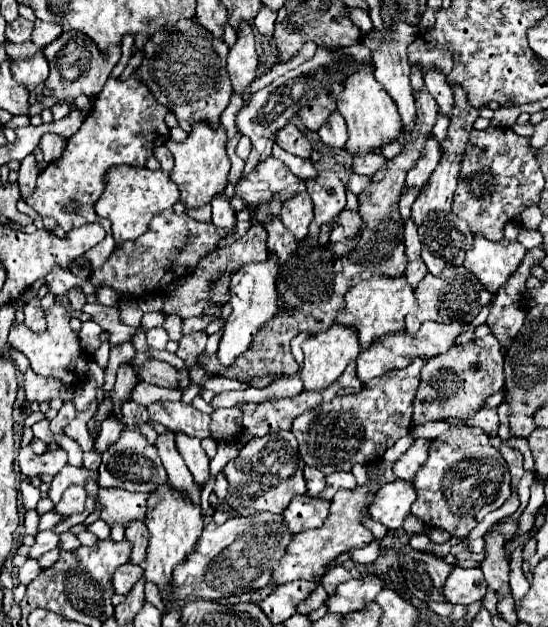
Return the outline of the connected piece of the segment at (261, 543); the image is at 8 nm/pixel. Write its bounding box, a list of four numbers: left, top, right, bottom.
[168,513,292,603]

